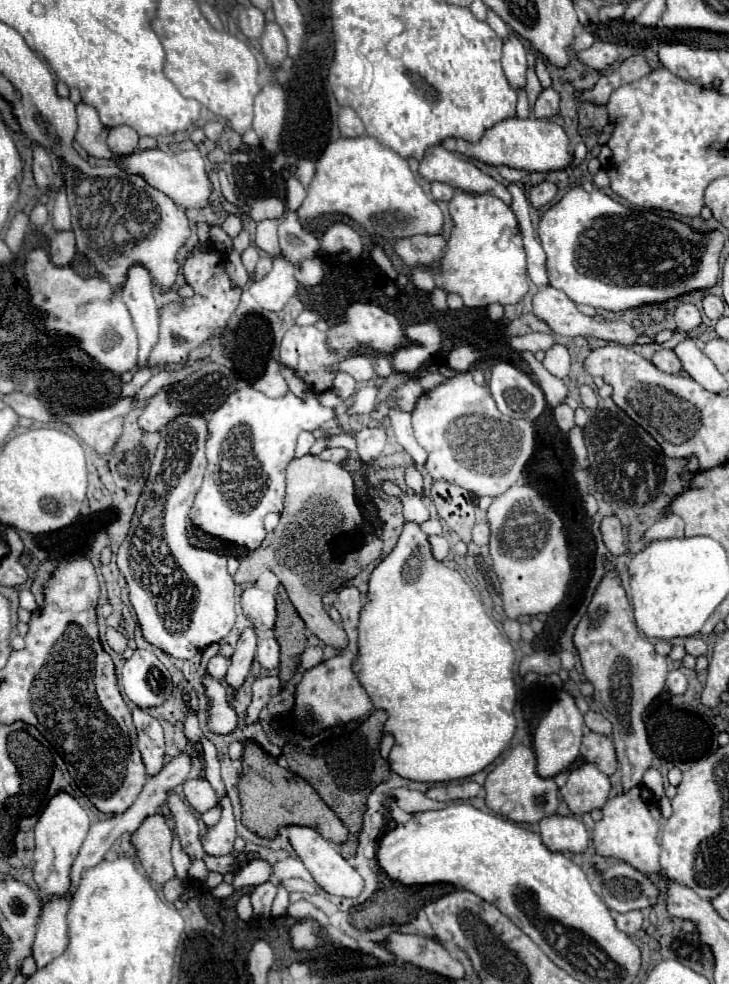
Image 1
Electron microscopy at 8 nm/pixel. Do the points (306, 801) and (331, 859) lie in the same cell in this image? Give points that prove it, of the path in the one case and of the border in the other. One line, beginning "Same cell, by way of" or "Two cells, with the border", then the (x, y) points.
Two cells, with the border (286, 827), (295, 825), (314, 828), (325, 840), (337, 846)

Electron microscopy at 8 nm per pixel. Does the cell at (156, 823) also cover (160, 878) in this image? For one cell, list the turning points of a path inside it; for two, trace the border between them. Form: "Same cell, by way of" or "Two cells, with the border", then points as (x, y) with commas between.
Same cell, by way of (156, 851)

